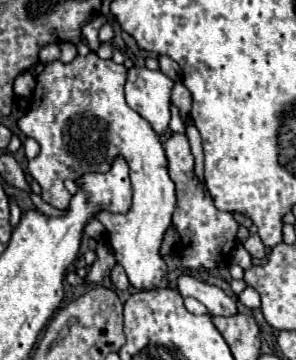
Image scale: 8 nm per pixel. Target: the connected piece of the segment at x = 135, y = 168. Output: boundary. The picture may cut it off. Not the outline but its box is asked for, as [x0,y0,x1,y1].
[18,53,176,291]

